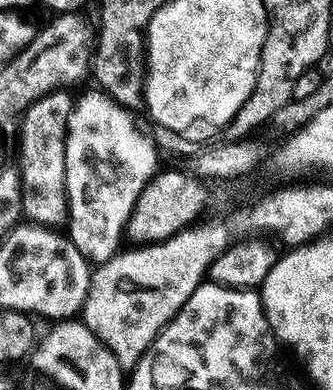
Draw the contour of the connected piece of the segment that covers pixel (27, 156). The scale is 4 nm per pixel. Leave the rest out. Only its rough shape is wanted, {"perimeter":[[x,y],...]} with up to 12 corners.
{"perimeter":[[73,96],[21,116],[22,214],[67,220],[65,139]]}

